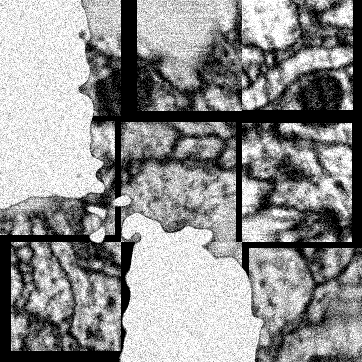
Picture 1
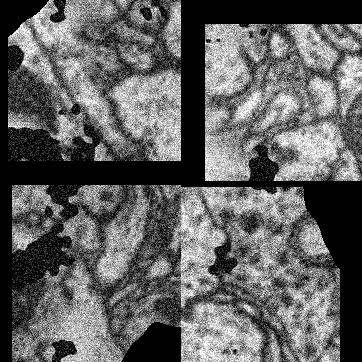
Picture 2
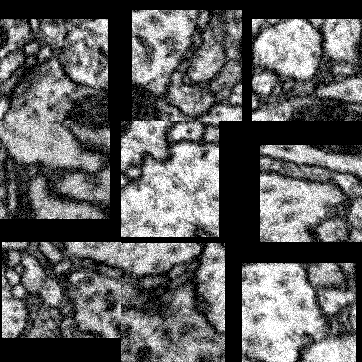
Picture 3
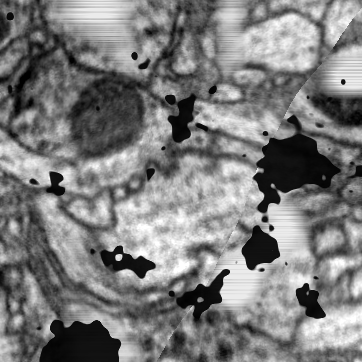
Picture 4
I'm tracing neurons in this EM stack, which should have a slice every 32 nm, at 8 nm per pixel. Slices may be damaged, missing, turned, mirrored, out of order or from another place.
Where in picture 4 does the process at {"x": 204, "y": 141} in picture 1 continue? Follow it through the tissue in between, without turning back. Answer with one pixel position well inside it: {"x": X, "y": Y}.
{"x": 200, "y": 140}

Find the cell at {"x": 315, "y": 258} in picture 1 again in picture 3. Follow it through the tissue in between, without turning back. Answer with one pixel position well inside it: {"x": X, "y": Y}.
{"x": 322, "y": 272}

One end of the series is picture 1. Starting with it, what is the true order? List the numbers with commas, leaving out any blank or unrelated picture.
1, 2, 4, 3

